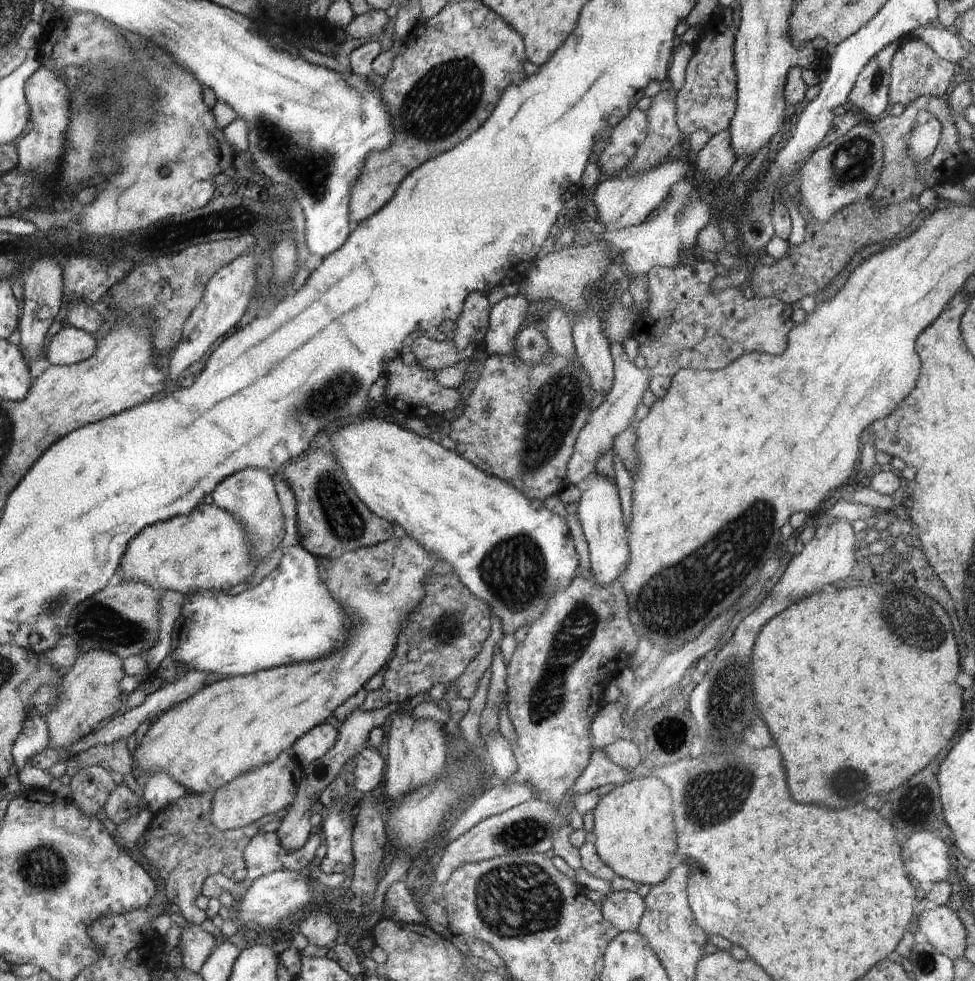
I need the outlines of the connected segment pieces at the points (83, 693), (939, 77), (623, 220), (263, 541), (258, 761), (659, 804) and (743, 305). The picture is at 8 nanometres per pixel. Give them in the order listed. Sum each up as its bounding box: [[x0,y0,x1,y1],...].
[[45,650,126,750],[888,36,954,106],[593,156,689,231],[212,468,286,564],[131,536,437,793],[594,775,678,887],[634,261,795,399]]

